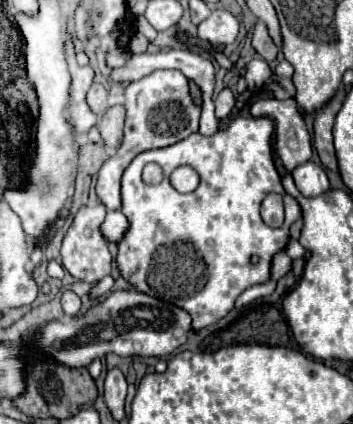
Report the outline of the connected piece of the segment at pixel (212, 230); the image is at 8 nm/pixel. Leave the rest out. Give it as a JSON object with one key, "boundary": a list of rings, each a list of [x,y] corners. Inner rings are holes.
{"boundary":[[[236,117],[228,125],[228,129],[222,129],[212,137],[204,137],[200,133],[194,133],[176,145],[140,153],[138,157],[134,157],[134,161],[126,167],[126,171],[122,175],[122,213],[128,217],[130,229],[118,247],[118,257],[116,257],[118,271],[136,291],[152,295],[156,299],[170,301],[176,307],[188,311],[192,317],[194,329],[204,329],[204,327],[220,321],[222,317],[226,317],[230,313],[230,309],[234,307],[234,301],[238,299],[238,295],[244,289],[248,289],[252,285],[266,283],[270,279],[272,255],[276,255],[276,251],[282,251],[286,247],[286,243],[290,239],[290,233],[288,233],[290,225],[302,217],[300,205],[296,203],[294,197],[290,197],[284,191],[284,187],[280,183],[280,175],[274,167],[272,145],[270,145],[272,131],[274,131],[274,123],[268,117],[258,117],[258,119]],[[148,161],[154,161],[164,169],[162,183],[146,185],[142,181],[142,169]],[[180,165],[190,165],[200,175],[200,185],[196,191],[192,191],[194,195],[182,195],[170,185],[170,173]],[[268,193],[280,193],[284,197],[286,221],[278,229],[268,227],[260,219],[260,213],[258,213],[258,207]],[[142,207],[166,207],[166,209],[160,209],[160,215],[152,217],[150,225],[144,225],[146,227],[144,235],[142,235]],[[180,241],[190,243],[194,247],[192,251],[202,255],[204,263],[194,263],[194,257],[184,257],[184,255],[180,259],[176,257],[174,261],[162,261],[162,263],[154,261],[152,263],[152,255],[156,253],[156,249],[160,245],[174,245]],[[252,255],[258,255],[258,259],[260,259],[256,265],[250,261]]]}

